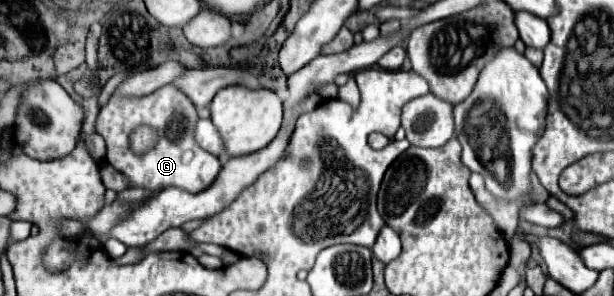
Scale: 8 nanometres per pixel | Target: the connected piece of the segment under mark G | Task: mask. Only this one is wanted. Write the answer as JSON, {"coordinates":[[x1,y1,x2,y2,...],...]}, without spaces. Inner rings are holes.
{"coordinates":[[164,85,146,97,122,97,112,95,108,103,100,109,96,131,104,137,108,155,106,161,120,173,124,173,134,187,158,189,158,187,180,187,190,193,204,191,212,185,222,165,220,159,204,151,194,139,194,125,198,123,198,113,194,103,176,87],[138,127,150,127,156,131,158,139,146,153,134,153,130,149,130,135]]}

